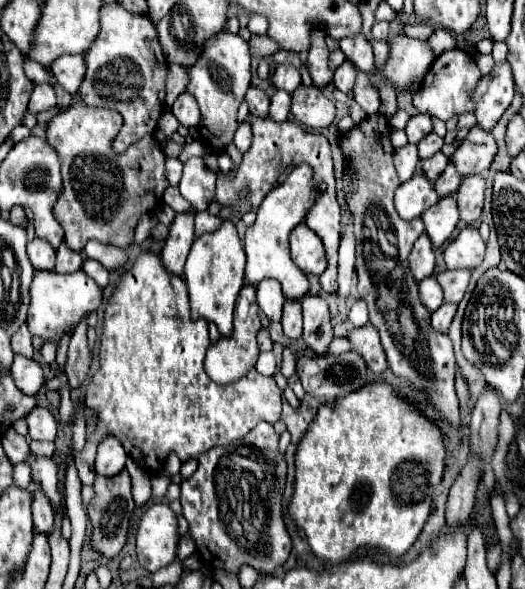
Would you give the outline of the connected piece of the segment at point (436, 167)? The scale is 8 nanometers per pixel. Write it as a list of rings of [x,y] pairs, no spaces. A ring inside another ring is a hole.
[[[439,151],[429,159],[421,159],[421,169],[429,181],[435,181],[437,175],[441,175],[441,171],[447,167],[447,163],[449,163],[449,159]]]

